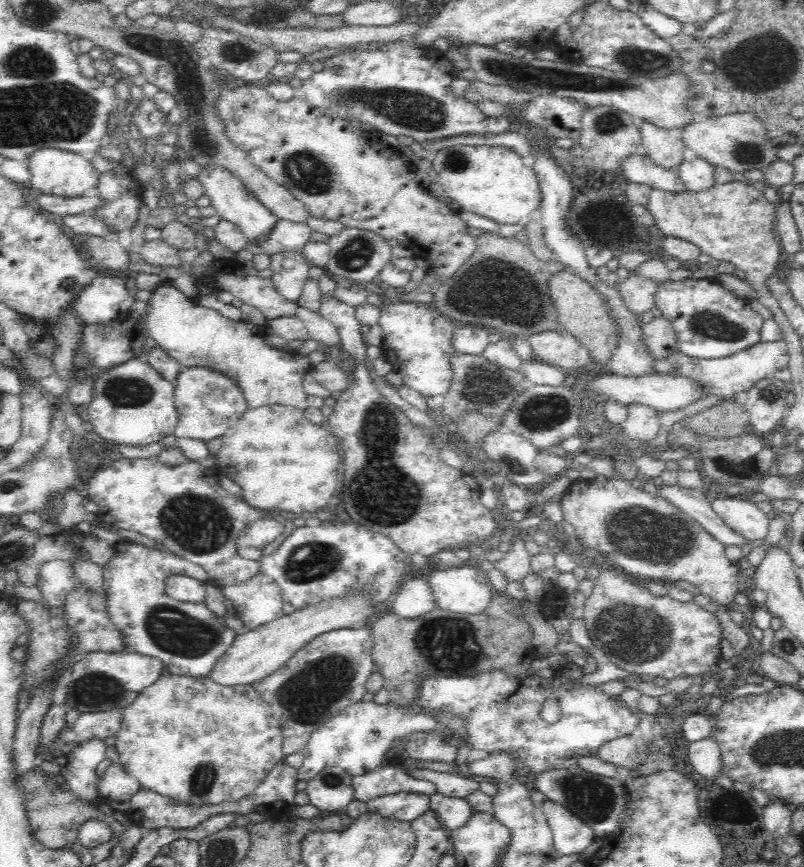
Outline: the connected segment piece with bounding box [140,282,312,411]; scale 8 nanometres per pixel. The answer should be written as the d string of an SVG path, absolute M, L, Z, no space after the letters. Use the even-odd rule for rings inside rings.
M163 282L151 291L141 326L149 343L161 348L182 367L205 366L229 378L242 391L248 409L266 405L292 406L306 411L309 404L301 387L302 375L311 367L306 355L268 345L258 336L254 323L234 321L219 311L197 305L172 282Z

